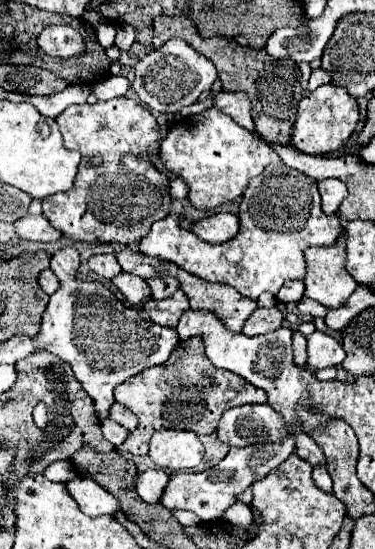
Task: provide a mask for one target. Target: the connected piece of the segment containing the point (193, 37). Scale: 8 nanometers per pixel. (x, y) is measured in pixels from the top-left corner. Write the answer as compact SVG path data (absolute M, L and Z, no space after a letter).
M156 16L154 18L154 40L152 46L158 48L170 38L184 38L192 48L208 56L222 80L224 92L246 92L252 102L252 120L256 126L256 134L270 144L292 144L292 132L296 122L298 102L302 100L302 86L300 86L300 68L296 62L288 58L270 58L264 50L254 50L248 46L238 46L228 38L210 38L204 40L194 20L186 16Z

